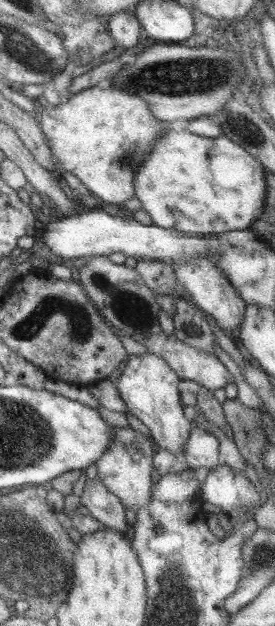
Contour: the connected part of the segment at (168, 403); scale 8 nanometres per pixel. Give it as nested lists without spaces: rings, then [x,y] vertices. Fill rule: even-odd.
[[[148,352],[139,357],[129,356],[121,368],[123,370],[114,384],[126,411],[149,429],[150,439],[160,449],[168,451],[175,457],[183,457],[184,445],[189,432],[193,429],[193,421],[187,421],[183,416],[181,408],[183,405],[179,400],[179,393],[182,390],[181,380],[163,358]]]

